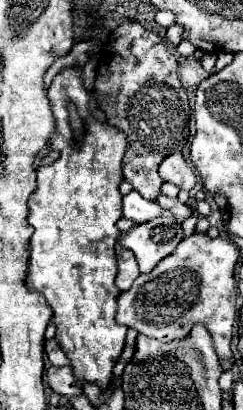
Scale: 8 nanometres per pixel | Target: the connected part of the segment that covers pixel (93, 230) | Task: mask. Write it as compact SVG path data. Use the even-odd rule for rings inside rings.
M80 69L60 71L48 89L48 101L52 103L56 119L56 133L52 133L50 149L58 151L60 159L50 167L40 165L36 179L38 189L28 201L28 223L34 227L28 285L32 289L36 287L54 311L56 341L70 359L80 387L84 383L98 383L100 389L108 389L112 383L112 367L124 349L126 337L126 327L114 321L116 299L120 295L114 283L118 273L114 245L120 237L116 221L122 217L122 195L118 185L124 179L122 157L126 153L126 139L124 133L112 125L98 123L90 115L88 99L90 95L80 79ZM68 101L78 107L86 123L82 143L74 143L68 125Z

